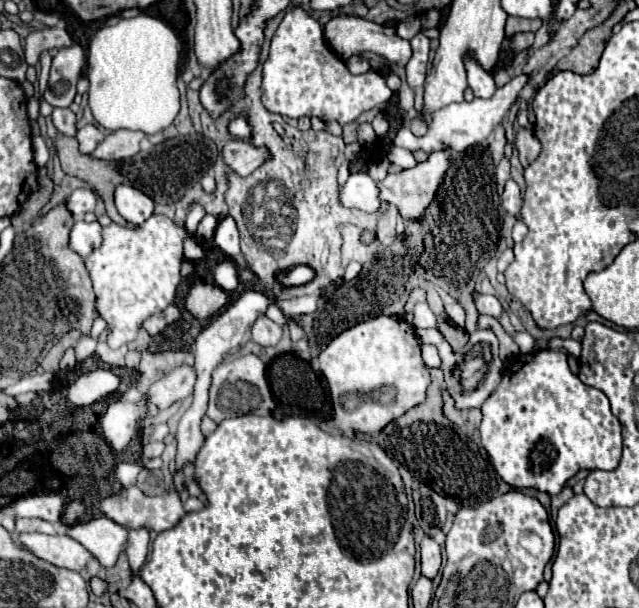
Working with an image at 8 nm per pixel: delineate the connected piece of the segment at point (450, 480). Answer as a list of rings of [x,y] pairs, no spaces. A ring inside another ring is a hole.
[[[431,370],[431,386],[427,388],[425,402],[407,410],[401,418],[387,424],[377,438],[373,438],[389,456],[403,456],[403,462],[409,470],[419,472],[419,480],[431,486],[441,496],[457,500],[461,506],[479,506],[489,498],[501,496],[510,490],[493,464],[485,460],[477,446],[467,448],[457,436],[457,428],[443,418],[443,372]],[[461,450],[461,452],[459,452]]]

